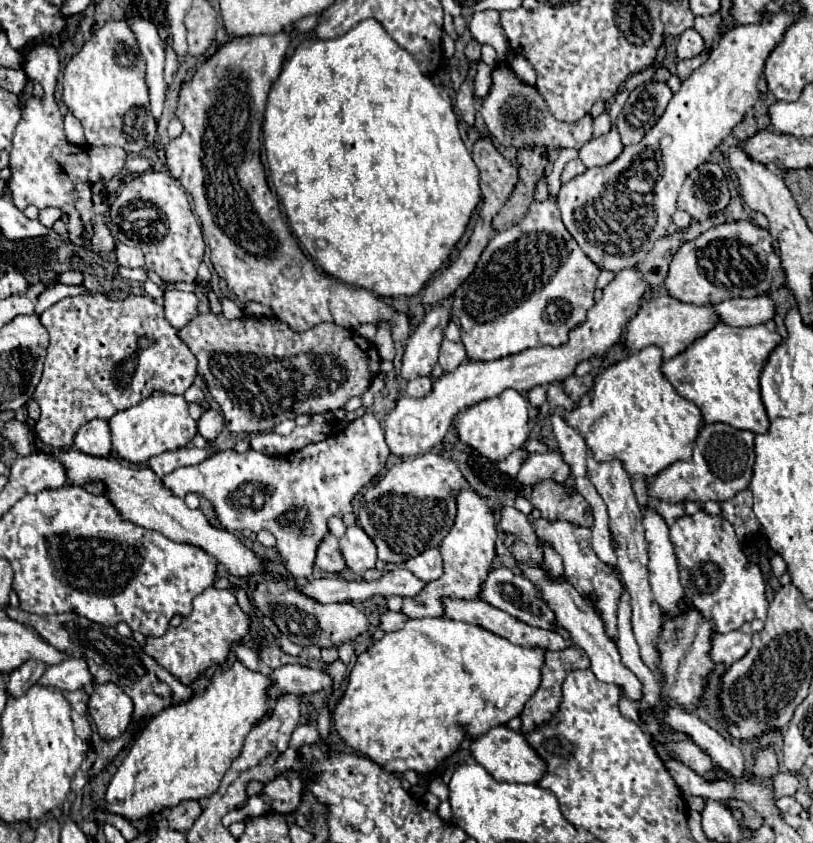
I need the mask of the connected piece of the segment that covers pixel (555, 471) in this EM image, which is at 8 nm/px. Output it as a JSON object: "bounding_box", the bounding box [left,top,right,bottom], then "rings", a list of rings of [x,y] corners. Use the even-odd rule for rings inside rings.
{"bounding_box":[518,452,570,486],"rings":[[[548,452],[548,454],[530,454],[530,458],[522,464],[518,472],[518,482],[532,486],[542,480],[558,480],[564,482],[570,476],[570,466],[564,462],[560,454]]]}

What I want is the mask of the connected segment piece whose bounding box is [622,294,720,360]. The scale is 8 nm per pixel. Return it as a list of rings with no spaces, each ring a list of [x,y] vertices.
[[[656,294],[650,302],[642,304],[638,314],[628,322],[626,332],[622,334],[622,344],[630,352],[642,350],[646,346],[658,346],[664,352],[664,360],[670,360],[672,356],[684,352],[688,344],[704,336],[704,332],[708,332],[708,328],[714,328],[718,322],[720,316],[716,316],[716,310],[712,306],[694,306],[680,302],[670,294]]]

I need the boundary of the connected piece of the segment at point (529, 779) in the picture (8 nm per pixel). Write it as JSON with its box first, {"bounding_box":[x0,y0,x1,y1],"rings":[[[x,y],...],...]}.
{"bounding_box":[470,726,546,784],"rings":[[[496,726],[484,736],[478,736],[476,740],[472,738],[470,746],[476,762],[480,762],[496,780],[502,782],[516,782],[516,784],[538,784],[542,776],[546,774],[546,764],[540,760],[538,752],[528,744],[528,740],[520,734],[514,732],[506,726]]]}

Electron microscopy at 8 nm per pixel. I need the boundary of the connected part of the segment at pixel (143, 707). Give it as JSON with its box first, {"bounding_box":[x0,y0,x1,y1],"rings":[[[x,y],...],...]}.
{"bounding_box":[4,606,194,724],"rings":[[[10,606],[4,612],[12,620],[32,626],[54,648],[68,652],[72,656],[84,658],[88,662],[88,668],[90,668],[96,684],[106,684],[106,682],[118,684],[134,702],[136,724],[140,724],[140,720],[152,718],[154,714],[162,712],[168,706],[180,704],[194,696],[194,690],[190,686],[184,686],[168,670],[160,668],[160,664],[156,664],[156,660],[152,660],[134,638],[124,638],[114,628],[94,624],[74,612],[54,614],[54,616],[38,616],[38,614],[26,614],[20,608],[10,608]]]}

